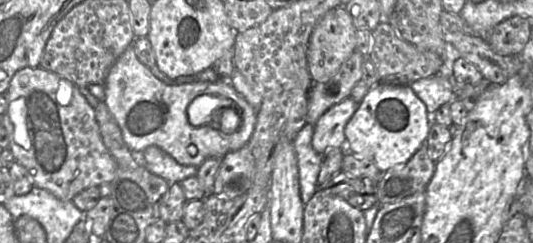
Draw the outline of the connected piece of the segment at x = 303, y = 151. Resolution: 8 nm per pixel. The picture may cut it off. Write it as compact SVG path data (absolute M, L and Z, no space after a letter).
M307 122L293 142L298 163L300 195L304 205L308 203L318 189L317 179L322 162L322 154L317 153L312 146L313 133L314 126Z

